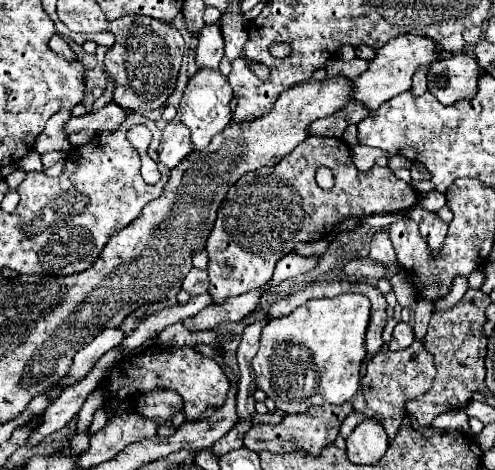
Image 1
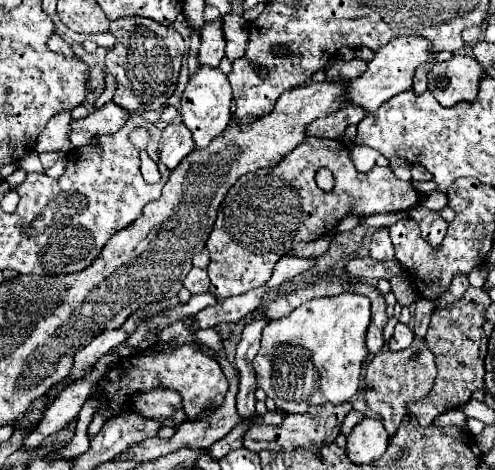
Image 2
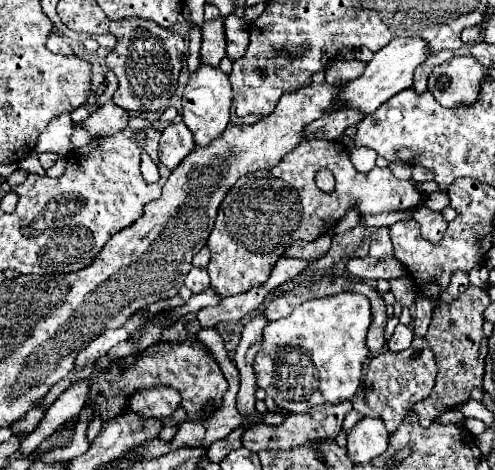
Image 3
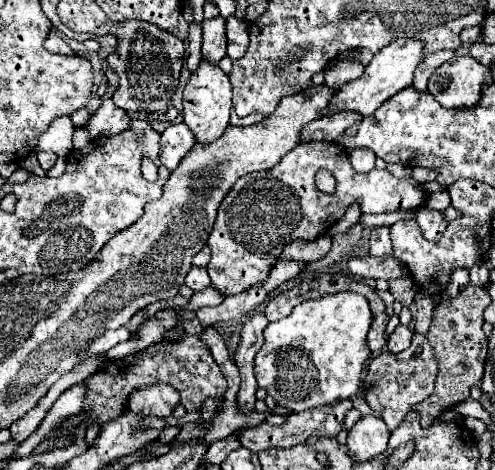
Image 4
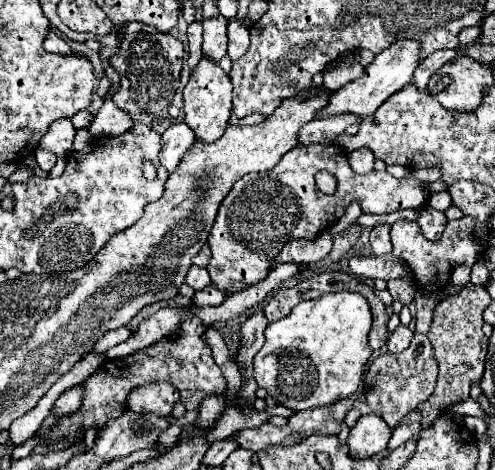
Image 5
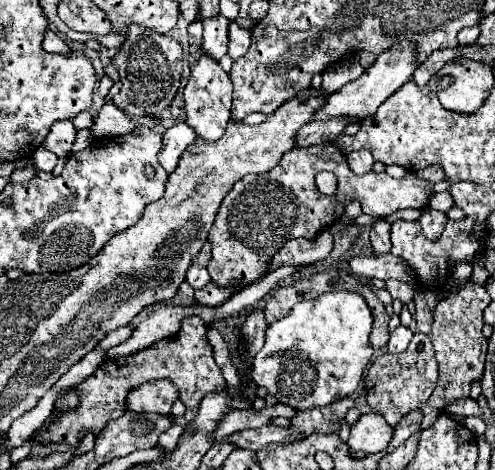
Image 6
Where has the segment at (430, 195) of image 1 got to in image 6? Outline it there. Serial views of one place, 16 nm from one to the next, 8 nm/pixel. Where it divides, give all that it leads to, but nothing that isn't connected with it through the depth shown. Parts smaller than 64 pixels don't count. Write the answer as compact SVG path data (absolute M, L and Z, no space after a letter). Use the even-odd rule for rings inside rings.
M438 192L432 196L432 200L428 202L428 208L434 208L434 210L440 210L440 212L446 212L450 206L452 206L452 196L450 192Z

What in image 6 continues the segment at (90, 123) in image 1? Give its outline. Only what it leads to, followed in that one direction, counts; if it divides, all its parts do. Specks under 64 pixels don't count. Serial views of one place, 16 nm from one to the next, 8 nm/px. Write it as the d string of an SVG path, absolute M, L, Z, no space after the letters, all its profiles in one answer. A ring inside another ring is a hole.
M106 100L106 104L100 110L100 114L94 118L94 124L92 124L90 132L96 138L120 136L120 134L134 132L134 122L130 120L130 116L126 112L116 108L112 104L112 100Z

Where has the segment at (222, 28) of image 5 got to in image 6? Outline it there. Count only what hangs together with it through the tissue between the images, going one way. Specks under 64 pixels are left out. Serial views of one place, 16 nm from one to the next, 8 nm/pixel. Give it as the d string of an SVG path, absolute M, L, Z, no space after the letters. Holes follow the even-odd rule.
M224 16L202 20L204 24L204 52L208 52L214 60L220 60L226 54L228 44L228 24L230 20Z

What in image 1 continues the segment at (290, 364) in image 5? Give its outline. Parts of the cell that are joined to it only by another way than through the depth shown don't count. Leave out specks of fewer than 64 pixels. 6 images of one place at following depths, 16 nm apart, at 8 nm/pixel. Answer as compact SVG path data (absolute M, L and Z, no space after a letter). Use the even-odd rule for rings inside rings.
M340 294L334 298L312 298L304 306L282 318L272 318L262 328L260 348L252 358L256 386L274 400L276 408L284 414L306 412L320 404L350 402L360 386L360 366L366 358L364 334L370 320L370 300L360 294Z

